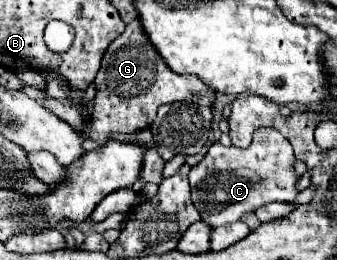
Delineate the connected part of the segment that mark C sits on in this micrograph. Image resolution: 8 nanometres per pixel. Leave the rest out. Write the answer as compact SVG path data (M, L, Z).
M271 127L257 129L247 149L213 143L203 161L189 173L193 205L201 213L201 221L209 227L221 227L273 201L295 205L297 177L293 173L293 163L295 155L291 143Z

